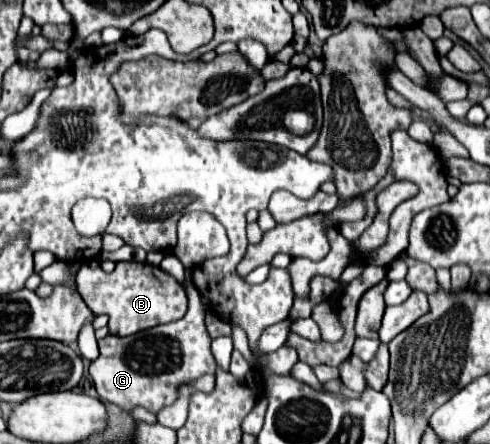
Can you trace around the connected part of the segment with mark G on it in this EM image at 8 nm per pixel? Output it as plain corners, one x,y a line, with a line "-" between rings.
188,277
184,279
184,289
190,305
188,313
180,321
158,325
130,337
106,335
98,341
100,357
90,363
88,373
102,401
114,403
128,413
134,407
144,407
150,413
158,413
164,405
174,403
180,383
216,371
216,361
210,351
210,337
204,325
206,307
202,305
200,293

